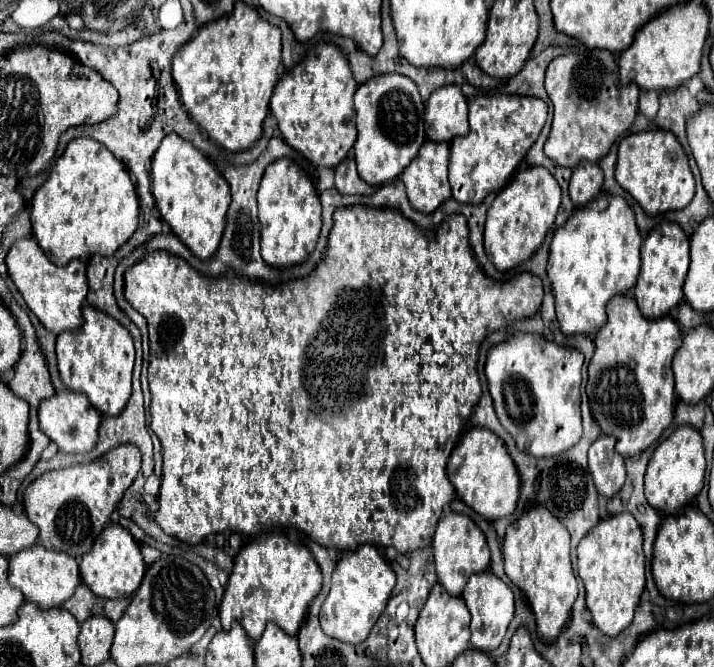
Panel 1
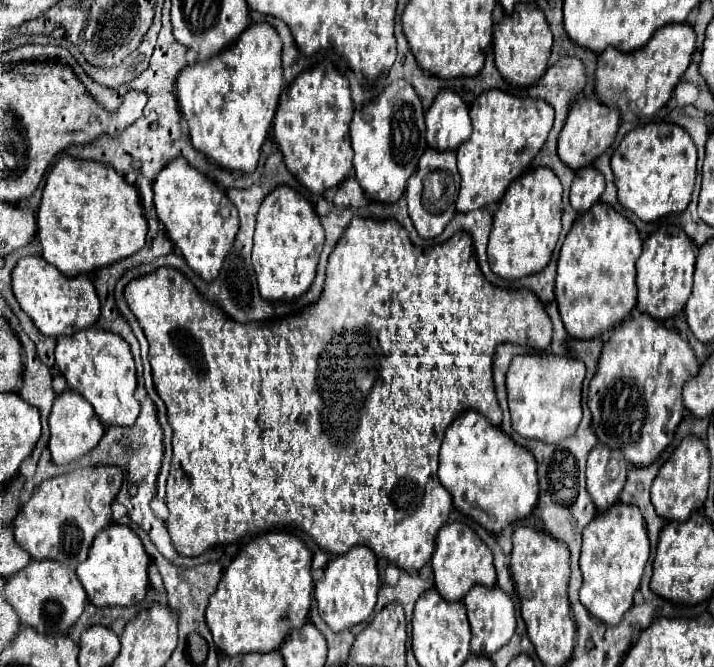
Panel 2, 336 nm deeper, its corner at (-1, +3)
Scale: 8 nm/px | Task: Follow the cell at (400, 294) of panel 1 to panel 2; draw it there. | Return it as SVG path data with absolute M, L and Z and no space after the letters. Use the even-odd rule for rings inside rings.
M353 218L351 224L347 226L347 230L343 232L343 236L339 238L337 246L333 248L333 252L329 254L329 264L327 264L327 278L325 278L325 290L321 294L321 298L309 306L307 310L301 312L301 316L285 316L281 320L273 320L273 322L247 322L247 324L241 324L241 322L235 322L231 318L227 318L223 314L223 310L219 310L219 306L215 304L209 304L197 290L195 286L175 268L157 268L155 272L147 274L147 276L141 276L141 278L135 278L127 284L127 290L125 290L125 300L131 308L131 312L135 314L135 318L139 320L147 340L149 340L149 358L151 358L151 368L153 368L153 380L155 380L155 388L159 392L159 396L163 398L165 406L167 406L167 414L169 414L169 424L173 428L173 460L171 460L171 472L169 472L169 478L167 478L167 508L169 508L169 518L167 518L167 528L169 528L169 534L171 534L171 540L173 540L173 546L181 550L183 556L199 556L203 554L205 550L209 550L211 546L215 544L231 544L231 542L237 542L241 536L245 534L261 534L265 530L271 530L275 524L297 524L301 526L323 550L331 552L331 554L345 554L347 550L351 550L351 546L355 544L363 544L367 548L373 550L373 554L377 554L379 558L385 558L389 562L395 562L397 568L405 570L405 572L419 572L431 558L433 554L433 548L435 548L435 536L439 532L439 528L447 522L449 518L449 512L453 509L453 502L451 502L451 494L443 488L443 484L439 482L437 478L437 454L439 454L439 446L441 446L441 440L443 440L443 434L447 430L447 426L465 410L475 410L475 412L481 412L485 418L489 418L489 422L493 426L499 426L501 424L501 408L499 408L499 402L497 402L497 396L495 396L495 386L493 386L493 354L495 354L495 348L503 342L517 342L517 344L523 344L523 346L529 346L533 350L545 350L549 344L551 344L551 334L553 334L553 326L551 326L551 318L547 316L541 300L529 292L529 290L501 290L501 288L495 288L491 286L477 262L475 262L475 252L473 252L473 242L471 242L471 234L467 234L465 230L461 232L455 232L447 242L437 244L426 248L417 248L411 244L405 228L397 222L397 220L375 220L375 218Z

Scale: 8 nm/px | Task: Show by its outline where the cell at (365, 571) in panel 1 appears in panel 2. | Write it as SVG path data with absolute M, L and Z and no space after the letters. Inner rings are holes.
M353 546L347 554L333 558L323 572L323 578L315 584L315 600L317 610L323 622L333 632L343 632L369 620L373 614L373 606L377 602L379 592L379 574L377 574L377 558L367 550L367 546Z

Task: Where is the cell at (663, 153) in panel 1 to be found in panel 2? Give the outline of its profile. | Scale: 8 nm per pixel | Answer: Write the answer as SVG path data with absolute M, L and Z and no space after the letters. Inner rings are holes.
M649 122L641 128L631 130L621 140L611 158L617 198L621 206L635 212L645 222L683 212L691 200L697 176L695 162L697 148L685 128L671 122Z

